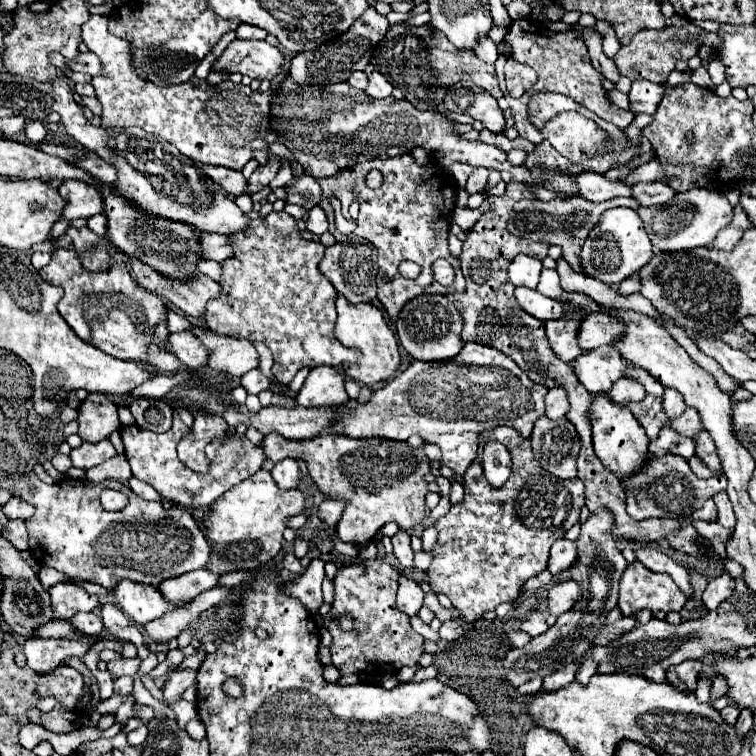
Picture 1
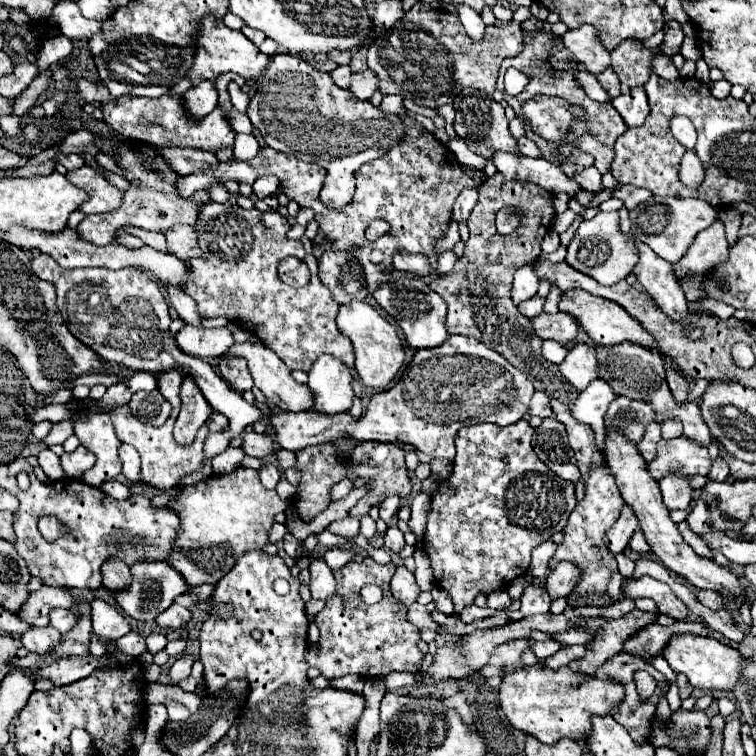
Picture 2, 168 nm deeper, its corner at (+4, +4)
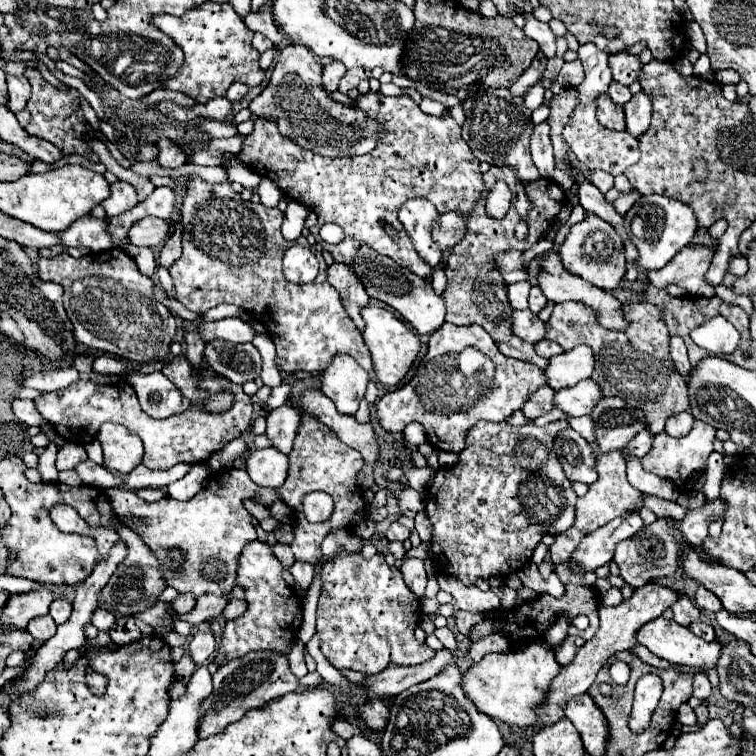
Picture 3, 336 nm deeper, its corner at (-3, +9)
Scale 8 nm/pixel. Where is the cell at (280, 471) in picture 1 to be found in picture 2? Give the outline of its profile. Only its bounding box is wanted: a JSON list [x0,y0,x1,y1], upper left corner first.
[258,462,282,490]

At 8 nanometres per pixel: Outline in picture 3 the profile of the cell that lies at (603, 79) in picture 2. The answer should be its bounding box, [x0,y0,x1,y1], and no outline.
[607,81,631,105]

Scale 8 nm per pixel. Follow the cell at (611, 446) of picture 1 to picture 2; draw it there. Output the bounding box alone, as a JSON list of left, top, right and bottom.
[604,434,744,600]

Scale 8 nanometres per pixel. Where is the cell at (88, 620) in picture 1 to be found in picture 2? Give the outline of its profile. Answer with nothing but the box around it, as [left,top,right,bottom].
[50,608,74,632]

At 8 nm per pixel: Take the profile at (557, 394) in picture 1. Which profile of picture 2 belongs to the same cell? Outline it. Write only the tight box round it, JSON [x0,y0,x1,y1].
[528,392,552,418]

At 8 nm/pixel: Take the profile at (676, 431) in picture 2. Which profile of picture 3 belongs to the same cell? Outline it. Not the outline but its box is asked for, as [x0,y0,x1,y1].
[665,413,693,437]

